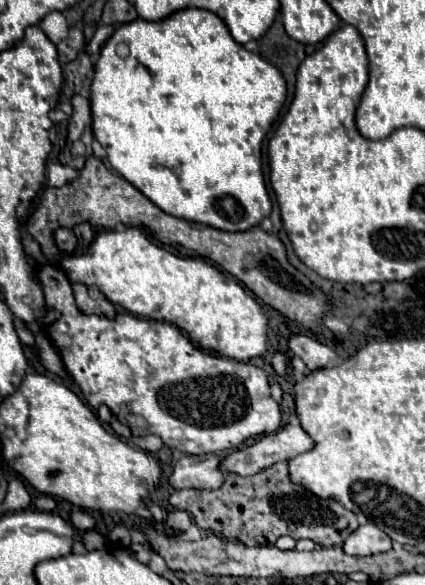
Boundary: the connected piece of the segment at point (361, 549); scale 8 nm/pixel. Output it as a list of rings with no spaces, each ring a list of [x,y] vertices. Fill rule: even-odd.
[[[366,523],[360,525],[356,531],[352,531],[342,547],[348,555],[374,555],[374,553],[390,551],[392,539],[374,523]]]

